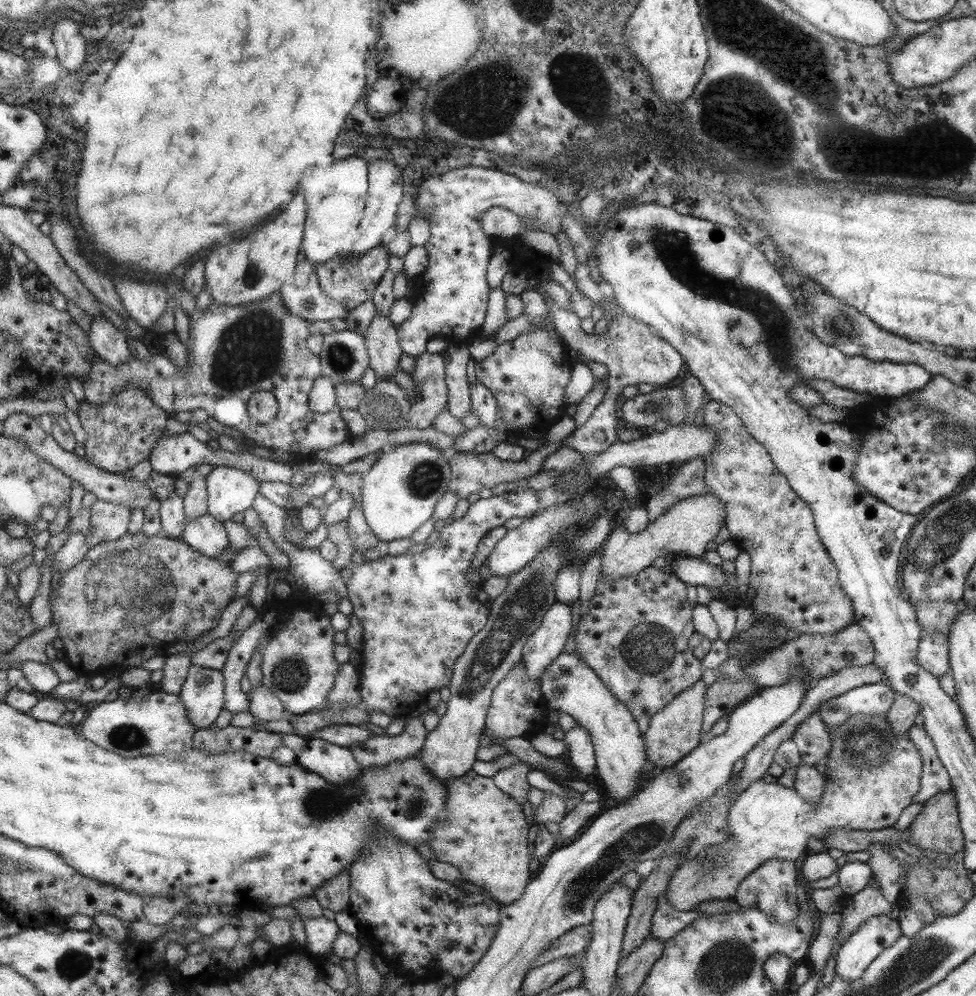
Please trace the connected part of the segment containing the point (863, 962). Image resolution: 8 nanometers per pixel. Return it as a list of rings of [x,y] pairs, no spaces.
[[[872,915],[840,947],[835,964],[836,975],[850,980],[857,979],[902,934],[898,920],[886,915]]]

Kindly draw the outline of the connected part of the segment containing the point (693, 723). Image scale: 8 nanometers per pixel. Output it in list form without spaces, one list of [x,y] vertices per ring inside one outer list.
[[[702,680],[681,692],[672,703],[667,704],[660,712],[651,716],[648,730],[644,735],[644,744],[648,762],[656,766],[675,766],[703,741],[701,728],[702,718],[706,713],[706,684]]]

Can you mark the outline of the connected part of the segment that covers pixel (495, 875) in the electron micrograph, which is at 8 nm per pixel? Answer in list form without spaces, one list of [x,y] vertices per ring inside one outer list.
[[[474,770],[445,781],[447,789],[446,820],[438,820],[428,844],[438,861],[457,868],[464,881],[491,892],[500,905],[518,900],[530,880],[528,822],[520,803],[495,784],[478,776]]]

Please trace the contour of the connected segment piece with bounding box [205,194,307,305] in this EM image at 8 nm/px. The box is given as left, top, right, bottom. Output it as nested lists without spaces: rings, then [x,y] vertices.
[[[296,194],[292,198],[292,204],[288,204],[282,214],[278,214],[258,232],[252,232],[242,240],[222,244],[216,252],[212,252],[206,258],[205,286],[210,288],[213,302],[245,305],[279,292],[280,286],[294,274],[306,222],[304,194]]]

